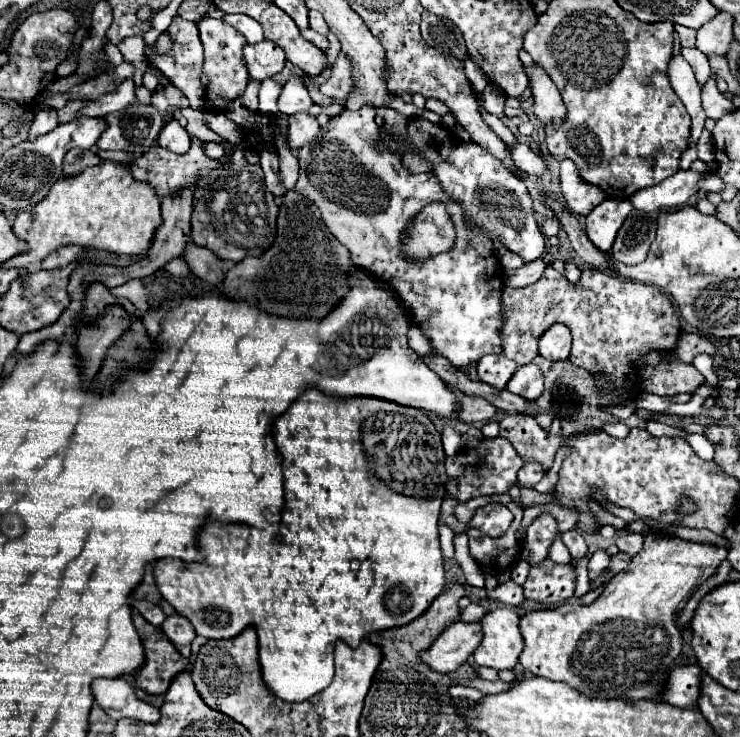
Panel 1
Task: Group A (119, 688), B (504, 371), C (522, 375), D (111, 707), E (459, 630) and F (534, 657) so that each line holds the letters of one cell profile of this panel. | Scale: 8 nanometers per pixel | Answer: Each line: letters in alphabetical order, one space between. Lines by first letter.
A D
B
C
E
F

